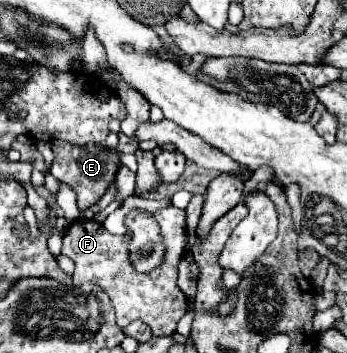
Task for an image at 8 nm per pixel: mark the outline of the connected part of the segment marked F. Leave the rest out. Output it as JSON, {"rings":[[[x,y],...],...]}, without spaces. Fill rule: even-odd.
{"rings":[[[169,204],[167,208],[155,210],[151,214],[161,228],[161,240],[165,244],[165,258],[163,262],[147,274],[135,270],[129,258],[129,236],[115,236],[109,234],[103,224],[95,220],[75,220],[63,234],[63,254],[75,262],[73,284],[79,286],[83,282],[95,282],[103,290],[109,292],[109,298],[117,312],[117,326],[127,328],[133,320],[143,320],[151,326],[153,336],[173,334],[177,322],[187,312],[187,296],[177,286],[177,266],[185,254],[185,240],[187,240],[187,212]]]}

